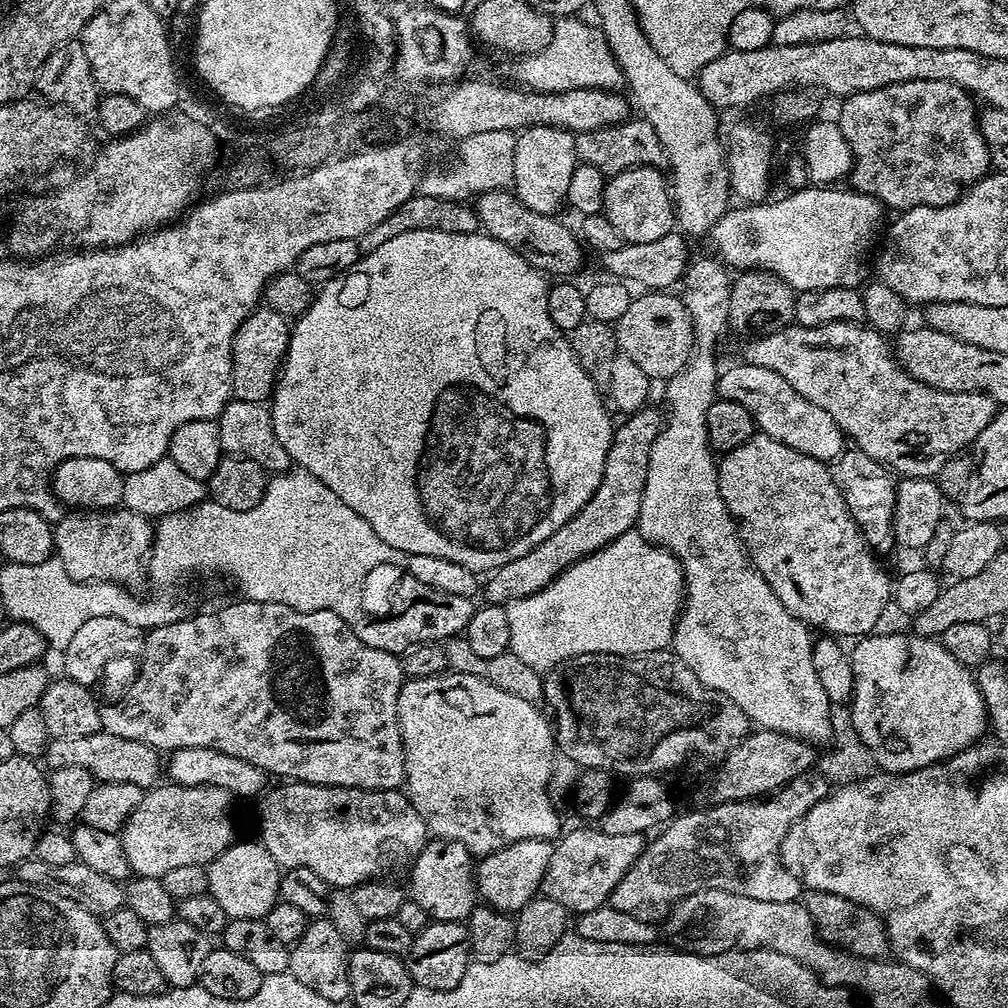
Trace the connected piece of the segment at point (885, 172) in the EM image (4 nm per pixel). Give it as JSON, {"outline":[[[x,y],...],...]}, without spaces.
{"outline":[[[894,82],[869,92],[855,92],[853,96],[843,97],[841,104],[844,105],[840,108],[838,123],[852,151],[851,187],[874,197],[889,209],[954,203],[992,168],[988,147],[980,133],[977,101],[972,93],[954,82]]]}

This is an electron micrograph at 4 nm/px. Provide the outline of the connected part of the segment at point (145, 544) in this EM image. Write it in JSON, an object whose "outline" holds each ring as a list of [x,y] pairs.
{"outline":[[[123,506],[97,512],[68,510],[54,525],[55,555],[66,566],[66,574],[84,584],[131,585],[140,567],[145,567],[153,543],[153,521]]]}

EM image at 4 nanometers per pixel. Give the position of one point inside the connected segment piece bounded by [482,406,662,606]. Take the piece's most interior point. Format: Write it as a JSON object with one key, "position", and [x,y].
{"position":[614,509]}

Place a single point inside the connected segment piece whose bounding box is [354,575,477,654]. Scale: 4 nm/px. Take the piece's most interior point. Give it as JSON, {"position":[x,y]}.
{"position":[420,615]}

